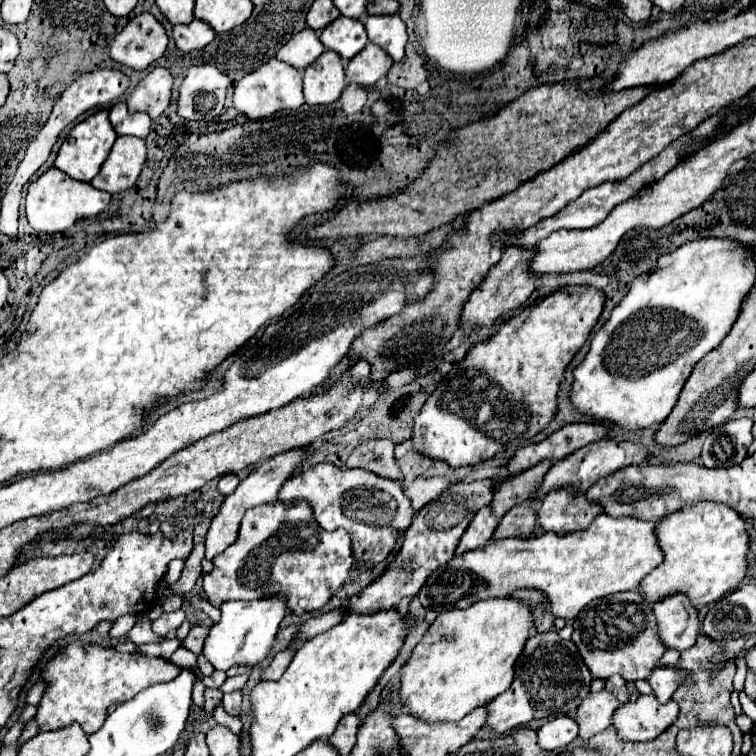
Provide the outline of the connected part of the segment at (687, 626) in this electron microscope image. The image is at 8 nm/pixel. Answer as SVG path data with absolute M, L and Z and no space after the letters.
M665 596L665 600L653 604L653 612L659 624L659 638L667 648L683 652L695 644L701 622L687 596Z

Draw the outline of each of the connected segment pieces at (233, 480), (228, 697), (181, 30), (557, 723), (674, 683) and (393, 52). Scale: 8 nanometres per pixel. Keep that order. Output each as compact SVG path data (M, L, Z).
M225 474L225 476L221 476L221 480L219 480L219 486L217 486L217 490L221 492L221 494L231 494L235 488L237 488L237 484L239 484L241 480L239 480L239 476L237 474Z
M235 690L231 694L223 694L221 702L223 702L225 712L229 712L233 716L239 716L239 712L241 712L241 690Z
M195 18L191 24L177 24L173 28L173 38L181 52L193 52L205 48L215 38L215 30Z
M555 718L555 720L549 720L545 722L537 734L539 734L539 746L543 750L559 750L559 748L565 748L569 742L573 742L577 738L577 722L573 718Z
M657 666L649 676L649 684L661 704L665 704L673 696L681 680L685 680L685 672L677 672L677 668L671 666Z
M397 14L367 16L365 30L369 40L381 46L395 62L403 58L405 44L407 44L407 28L405 28L405 22Z

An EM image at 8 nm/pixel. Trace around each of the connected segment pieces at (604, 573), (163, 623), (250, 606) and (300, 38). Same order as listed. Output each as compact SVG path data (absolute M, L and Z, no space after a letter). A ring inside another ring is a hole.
M601 514L583 532L565 536L545 532L529 540L497 540L485 548L455 556L449 564L437 568L423 584L417 598L427 610L447 612L485 598L509 596L517 588L537 588L549 598L555 616L573 620L591 600L623 590L639 590L641 580L663 560L655 528L657 522L653 520L637 520L635 516L609 518ZM473 576L481 576L485 588L473 584Z
M175 610L171 614L163 614L161 618L157 618L153 622L153 632L155 634L169 634L171 630L177 630L181 624L185 622L185 612L183 610Z
M271 596L253 602L229 602L221 606L221 620L209 628L203 644L203 656L215 666L215 670L229 670L231 666L257 666L271 654L277 626L285 616L283 596Z
M305 28L277 50L277 58L287 64L293 64L297 70L305 70L321 56L321 52L325 52L325 46L321 44L319 36L315 34L315 30Z

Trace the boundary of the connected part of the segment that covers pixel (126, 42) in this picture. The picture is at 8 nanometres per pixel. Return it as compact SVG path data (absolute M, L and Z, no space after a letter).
M153 14L135 16L113 40L111 58L133 70L145 70L159 60L169 44L163 24Z

